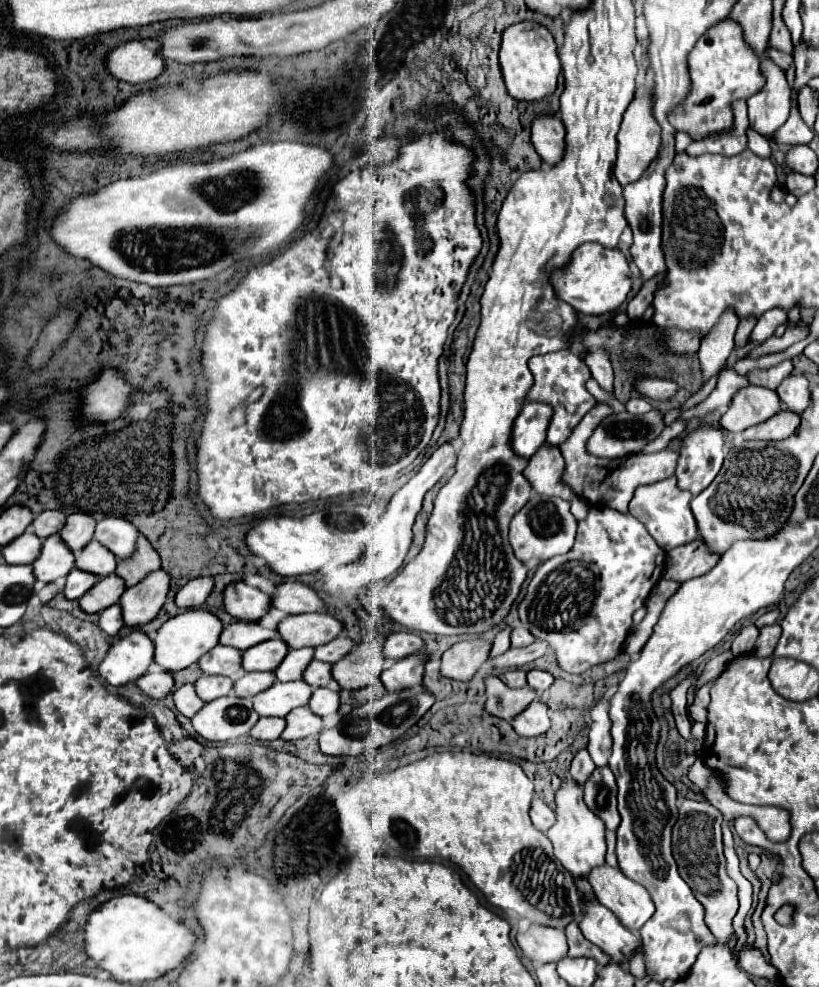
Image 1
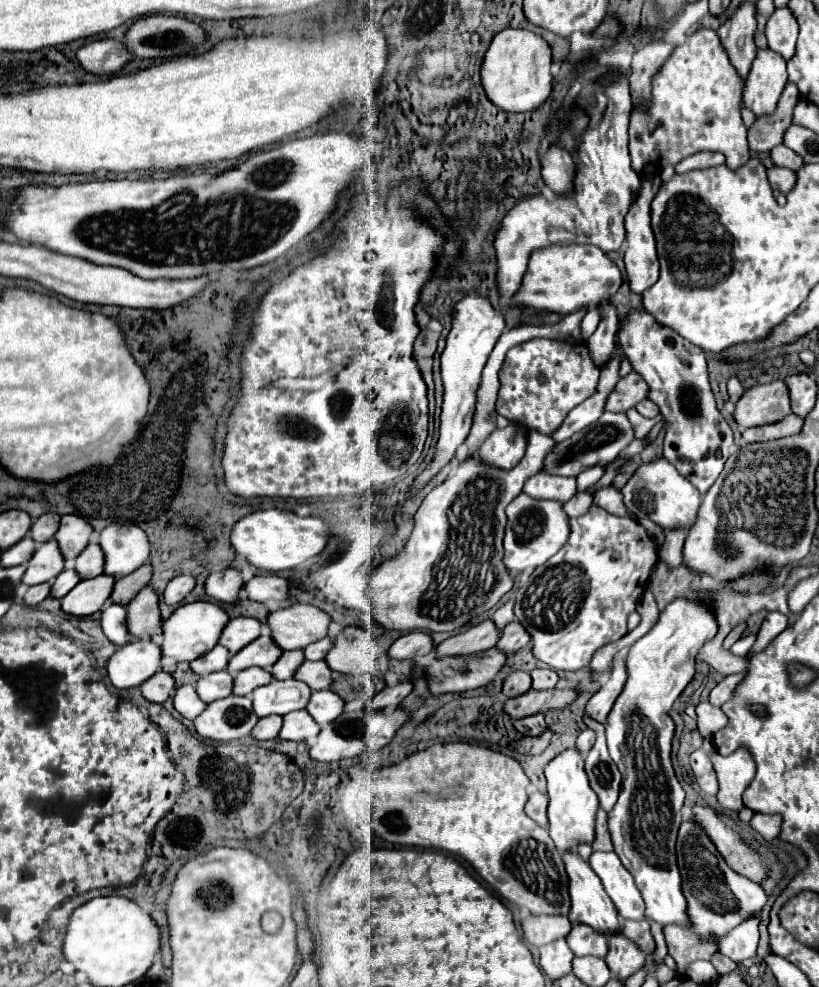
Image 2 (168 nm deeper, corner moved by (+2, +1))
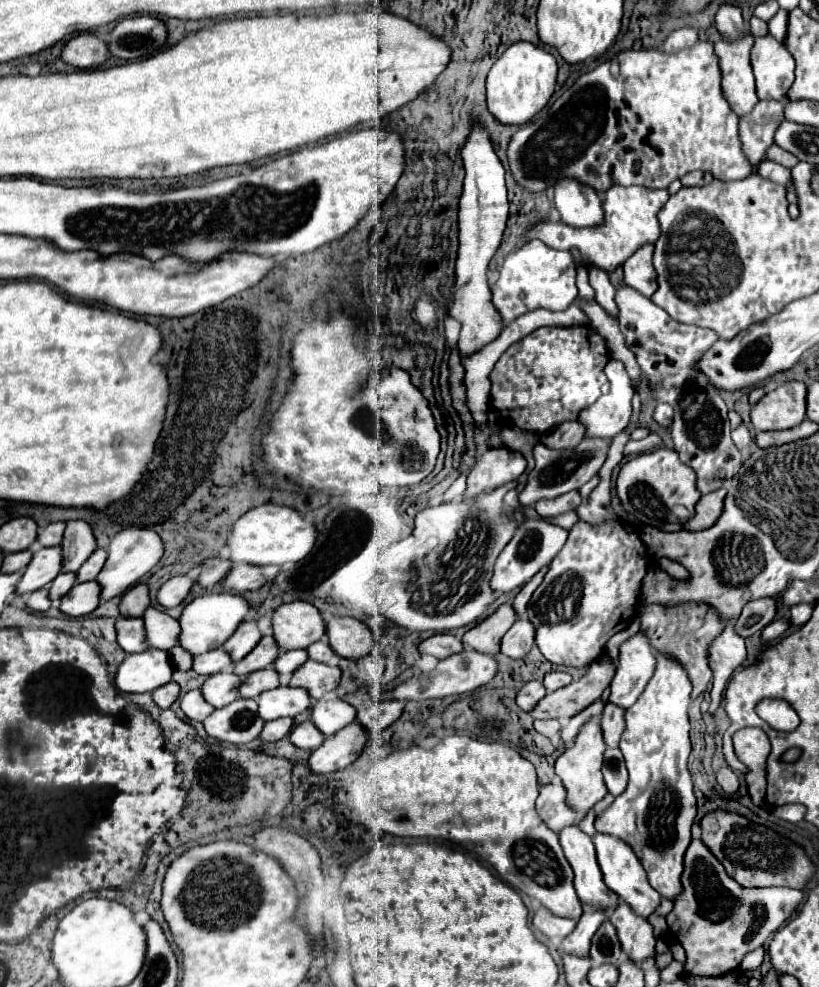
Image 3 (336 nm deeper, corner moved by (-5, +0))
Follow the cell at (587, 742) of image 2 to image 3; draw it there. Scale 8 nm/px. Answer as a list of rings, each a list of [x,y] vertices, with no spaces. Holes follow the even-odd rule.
[[[607,705],[601,715],[601,731],[607,747],[617,747],[619,737],[623,733],[623,709],[617,709],[615,705]]]

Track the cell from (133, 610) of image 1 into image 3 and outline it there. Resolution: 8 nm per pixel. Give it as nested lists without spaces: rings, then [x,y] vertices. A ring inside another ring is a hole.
[[[149,607],[143,615],[143,621],[145,621],[147,643],[151,647],[169,651],[171,647],[177,645],[177,637],[181,633],[181,627],[171,615],[167,615],[165,611],[159,611],[155,607]]]

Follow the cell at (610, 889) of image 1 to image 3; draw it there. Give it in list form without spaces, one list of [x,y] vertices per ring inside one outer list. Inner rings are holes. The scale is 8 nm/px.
[[[597,833],[597,835],[593,837],[593,843],[595,843],[597,863],[599,863],[599,867],[601,867],[605,885],[607,885],[611,891],[615,891],[615,893],[619,895],[619,899],[627,901],[627,905],[631,905],[631,909],[635,909],[635,913],[639,913],[639,915],[643,915],[643,917],[649,917],[649,915],[657,909],[661,897],[659,897],[659,893],[649,885],[647,875],[645,875],[645,871],[643,871],[639,859],[637,859],[637,855],[633,853],[633,849],[631,849],[627,843],[623,843],[621,839],[617,839],[617,837],[613,837],[613,835],[603,835],[603,833]]]

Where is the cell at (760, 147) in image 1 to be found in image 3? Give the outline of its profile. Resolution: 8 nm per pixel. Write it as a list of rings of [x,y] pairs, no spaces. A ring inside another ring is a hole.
[[[749,29],[739,41],[721,39],[719,43],[715,43],[715,53],[723,71],[723,95],[739,117],[751,113],[751,109],[759,101],[755,95],[755,79],[749,59],[753,43],[755,37]]]

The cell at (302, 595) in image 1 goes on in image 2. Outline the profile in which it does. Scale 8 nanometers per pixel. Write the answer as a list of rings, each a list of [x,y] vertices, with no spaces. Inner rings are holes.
[[[254,576],[248,582],[244,582],[246,596],[256,602],[266,602],[266,600],[278,600],[286,602],[288,598],[288,582],[280,576]]]

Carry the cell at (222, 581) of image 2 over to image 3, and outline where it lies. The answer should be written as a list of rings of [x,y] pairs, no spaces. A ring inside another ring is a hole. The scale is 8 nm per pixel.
[[[209,559],[201,565],[201,575],[197,579],[197,583],[201,587],[211,587],[217,585],[219,581],[223,581],[223,577],[227,575],[227,569],[231,569],[231,561],[229,559]]]

